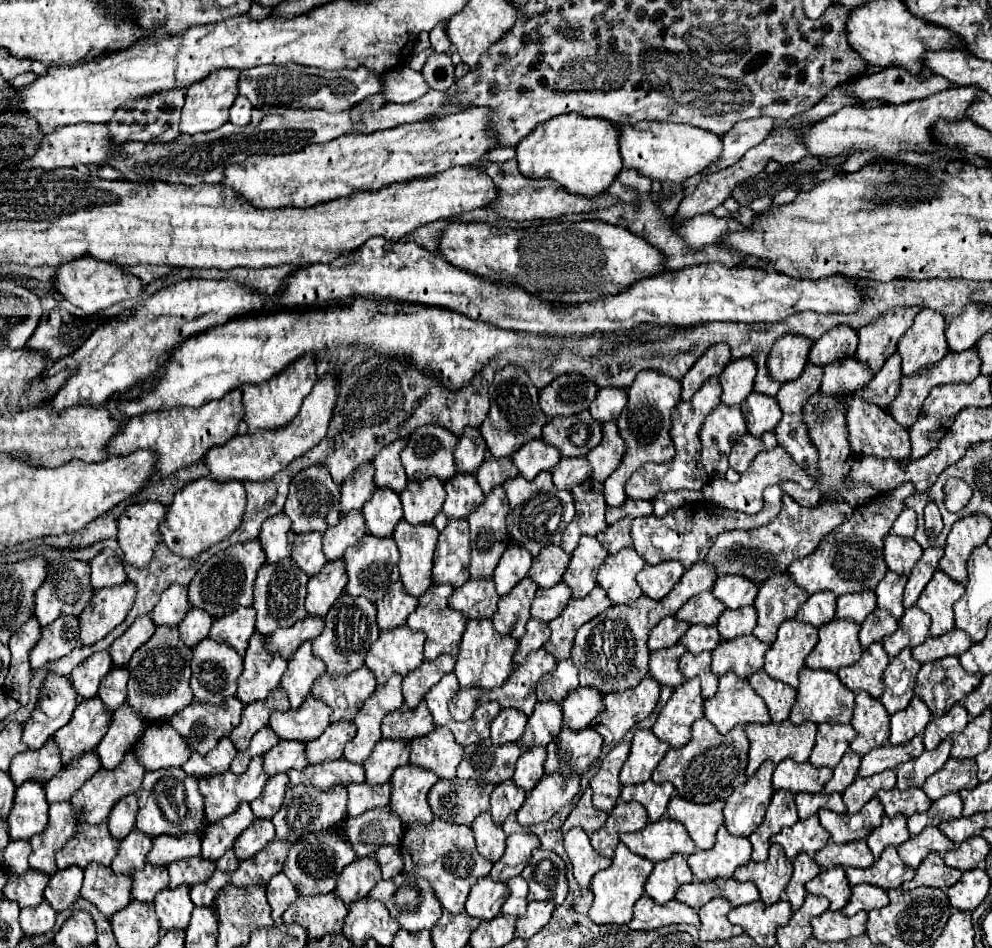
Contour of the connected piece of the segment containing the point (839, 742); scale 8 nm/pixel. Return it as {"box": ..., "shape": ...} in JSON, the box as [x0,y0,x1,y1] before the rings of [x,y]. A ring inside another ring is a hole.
{"box":[809,723,855,767],"shape":[[[821,723],[817,727],[817,741],[811,751],[809,763],[815,767],[835,767],[843,753],[849,747],[849,741],[855,737],[855,729],[851,725],[833,725],[833,723]]]}

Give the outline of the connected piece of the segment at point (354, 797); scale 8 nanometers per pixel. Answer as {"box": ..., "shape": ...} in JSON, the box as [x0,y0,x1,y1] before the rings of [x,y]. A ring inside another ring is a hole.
{"box":[347,783,391,817],"shape":[[[357,783],[357,785],[349,785],[347,793],[349,793],[349,799],[347,799],[349,817],[359,817],[369,809],[377,809],[377,807],[385,809],[389,805],[391,787],[389,783],[385,783],[369,789],[369,785],[365,783]]]}

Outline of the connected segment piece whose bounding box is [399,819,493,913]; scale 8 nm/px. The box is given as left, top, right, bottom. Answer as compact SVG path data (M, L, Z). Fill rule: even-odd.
M435 819L433 825L429 825L429 829L409 829L399 849L405 873L427 879L441 907L447 909L449 913L461 913L465 909L465 901L471 887L481 877L487 877L493 865L491 861L485 861L479 853L475 853L473 831L469 827L453 825L439 819Z

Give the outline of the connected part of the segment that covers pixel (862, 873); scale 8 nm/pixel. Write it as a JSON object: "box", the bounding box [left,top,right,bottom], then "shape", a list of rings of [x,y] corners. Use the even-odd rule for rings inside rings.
{"box":[845,847,915,889],"shape":[[[885,847],[881,857],[867,869],[845,869],[847,879],[851,885],[861,885],[861,883],[869,883],[881,889],[897,889],[903,881],[909,881],[915,871],[905,865],[901,861],[901,857],[897,855],[895,847]]]}

